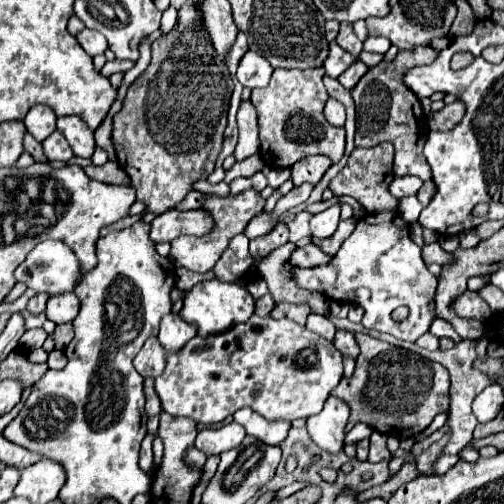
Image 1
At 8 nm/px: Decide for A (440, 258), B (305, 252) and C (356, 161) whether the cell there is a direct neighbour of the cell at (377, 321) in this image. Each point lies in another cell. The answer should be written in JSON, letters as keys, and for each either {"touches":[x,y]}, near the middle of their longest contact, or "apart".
{"A":{"touches":[422,257]},"B":{"touches":[308,267]},"C":{"touches":[382,211]}}

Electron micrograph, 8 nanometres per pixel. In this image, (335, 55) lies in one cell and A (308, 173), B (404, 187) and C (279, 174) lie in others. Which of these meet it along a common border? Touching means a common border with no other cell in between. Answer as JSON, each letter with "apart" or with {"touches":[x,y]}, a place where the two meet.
{"A":"apart","B":"apart","C":"apart"}

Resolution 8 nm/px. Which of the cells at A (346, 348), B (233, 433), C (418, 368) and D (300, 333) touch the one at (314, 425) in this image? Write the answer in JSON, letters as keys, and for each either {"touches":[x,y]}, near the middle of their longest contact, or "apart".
{"A":"apart","B":"apart","C":{"touches":[346,406]},"D":{"touches":[321,410]}}

